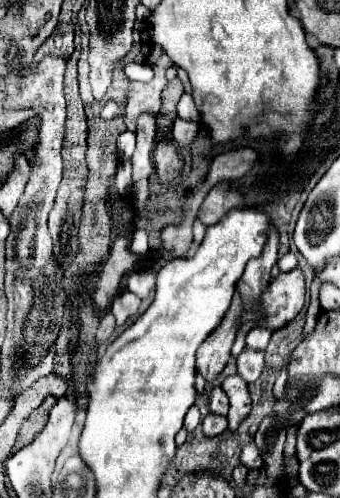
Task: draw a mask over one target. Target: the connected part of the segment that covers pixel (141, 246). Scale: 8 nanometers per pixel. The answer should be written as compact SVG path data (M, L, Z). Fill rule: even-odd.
M137 229L133 233L133 241L131 241L131 251L137 253L137 255L145 255L149 251L149 245L147 245L147 233L143 229Z

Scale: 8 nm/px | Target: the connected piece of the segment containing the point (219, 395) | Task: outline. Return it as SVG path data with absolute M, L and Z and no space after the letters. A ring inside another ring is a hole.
M215 387L213 391L209 391L209 407L211 407L211 413L217 413L217 415L227 415L229 411L229 399L225 395L225 391L221 387Z

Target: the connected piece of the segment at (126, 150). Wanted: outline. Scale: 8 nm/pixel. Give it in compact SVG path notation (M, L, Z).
M125 130L117 138L117 153L119 157L123 157L124 160L131 159L136 147L135 133L129 130Z

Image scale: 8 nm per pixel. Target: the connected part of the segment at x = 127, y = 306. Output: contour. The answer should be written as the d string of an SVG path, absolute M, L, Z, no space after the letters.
M124 290L121 295L117 295L117 297L113 299L111 311L113 311L115 319L117 319L117 327L121 327L131 315L137 313L139 303L141 303L141 299L129 290Z

